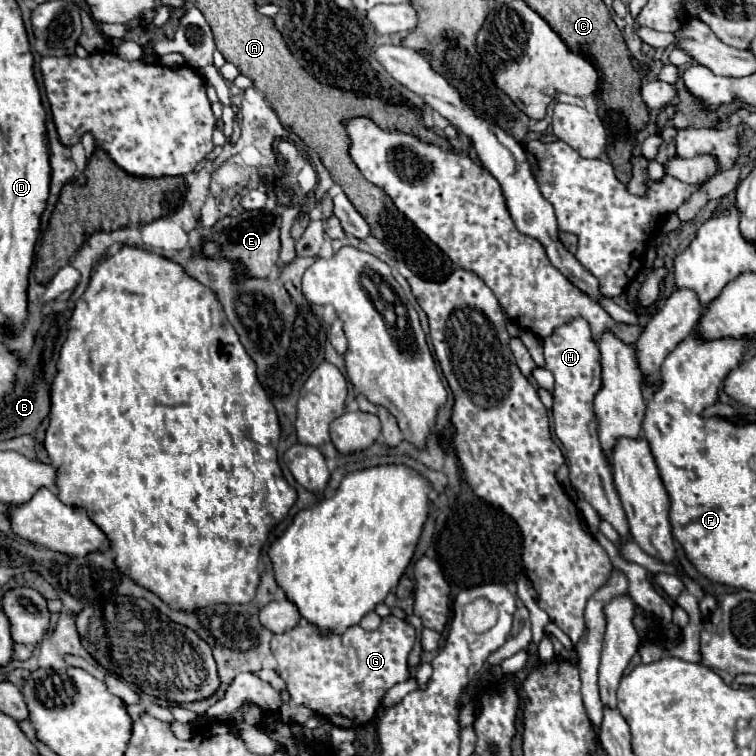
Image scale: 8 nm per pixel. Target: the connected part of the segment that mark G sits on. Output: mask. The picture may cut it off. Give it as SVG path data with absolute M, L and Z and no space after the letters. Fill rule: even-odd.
M390 614L382 618L380 628L372 632L352 626L342 636L320 636L314 626L300 620L290 632L272 636L270 646L278 666L282 666L282 676L288 682L288 692L294 704L312 708L334 726L356 728L376 718L388 688L410 678L406 660L414 640L414 628ZM296 630L302 630L298 640Z

